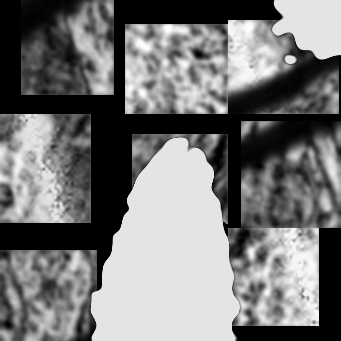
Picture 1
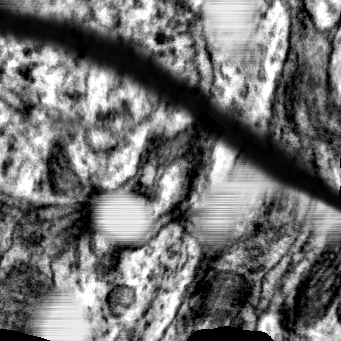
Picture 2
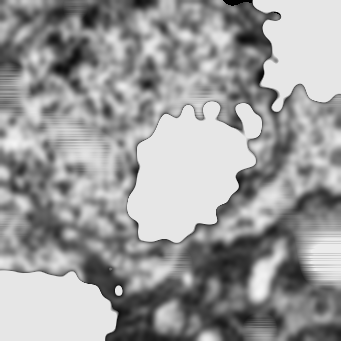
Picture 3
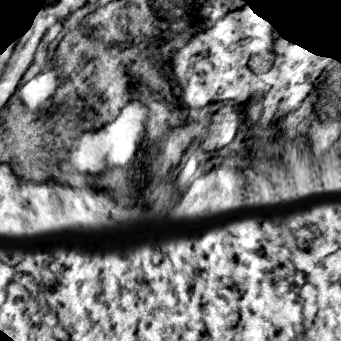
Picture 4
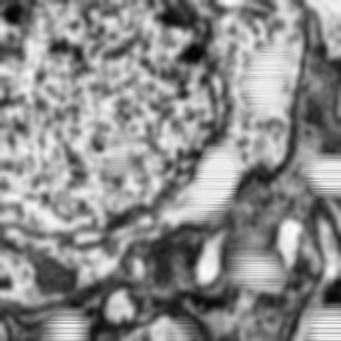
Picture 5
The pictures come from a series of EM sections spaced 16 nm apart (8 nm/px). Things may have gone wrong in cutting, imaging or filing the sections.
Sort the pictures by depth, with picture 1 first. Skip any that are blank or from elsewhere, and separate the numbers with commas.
1, 2, 4, 3, 5

